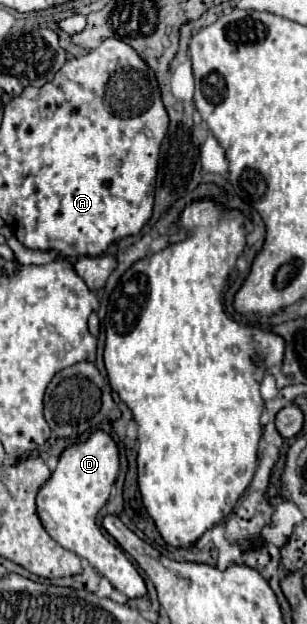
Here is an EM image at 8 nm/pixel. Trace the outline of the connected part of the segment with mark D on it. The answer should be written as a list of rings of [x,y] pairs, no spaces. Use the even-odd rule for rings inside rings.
[[[97,429],[85,441],[69,445],[51,473],[51,477],[41,485],[37,493],[37,513],[45,531],[65,549],[87,559],[111,585],[127,597],[145,595],[145,581],[127,559],[125,551],[109,541],[95,523],[99,509],[107,503],[111,485],[119,471],[119,449],[109,433]]]

